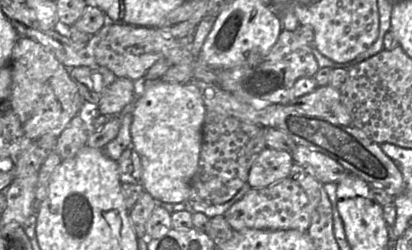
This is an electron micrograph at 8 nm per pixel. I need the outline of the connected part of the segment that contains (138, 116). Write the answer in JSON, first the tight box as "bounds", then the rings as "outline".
{"bounds":[131,79,206,203],"outline":[[[157,79],[143,80],[139,96],[134,101],[131,124],[132,143],[137,151],[141,166],[141,184],[157,202],[181,203],[190,199],[192,179],[198,169],[203,141],[203,124],[206,107],[200,89],[192,82],[168,83]]]}

